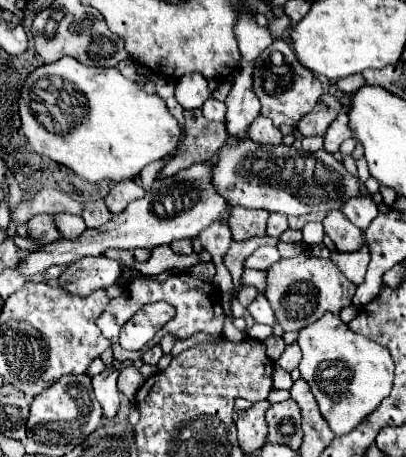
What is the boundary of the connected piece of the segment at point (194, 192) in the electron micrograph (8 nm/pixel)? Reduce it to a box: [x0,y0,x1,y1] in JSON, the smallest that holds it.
[19,159,229,277]

